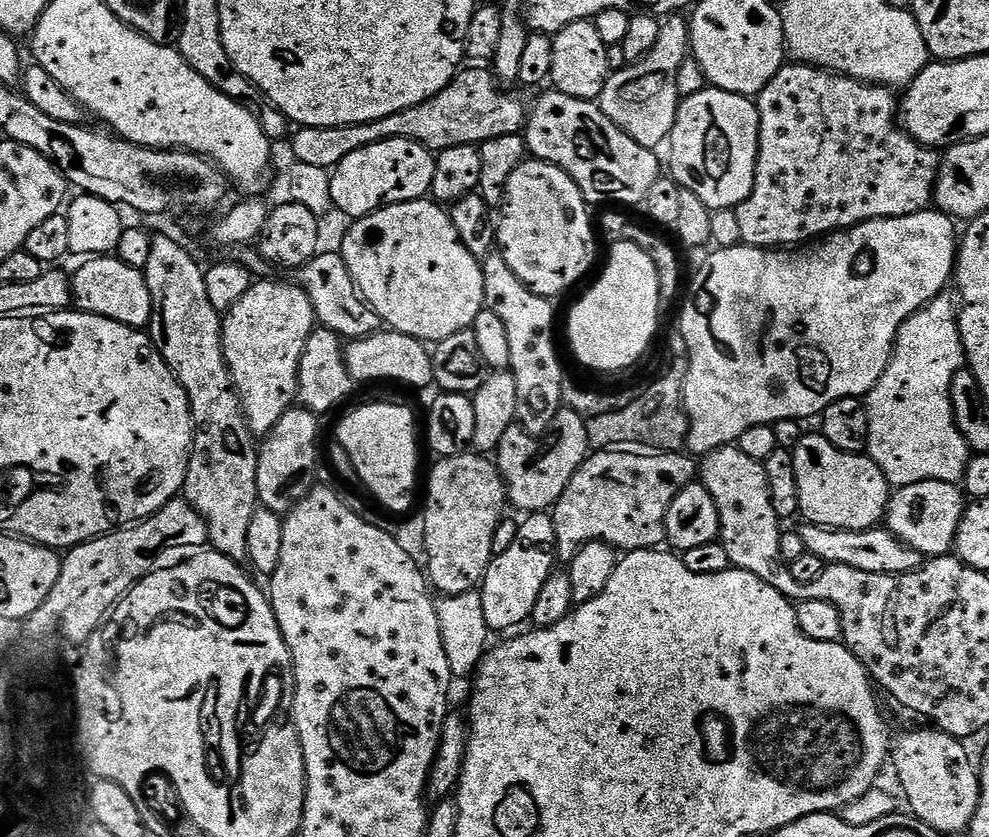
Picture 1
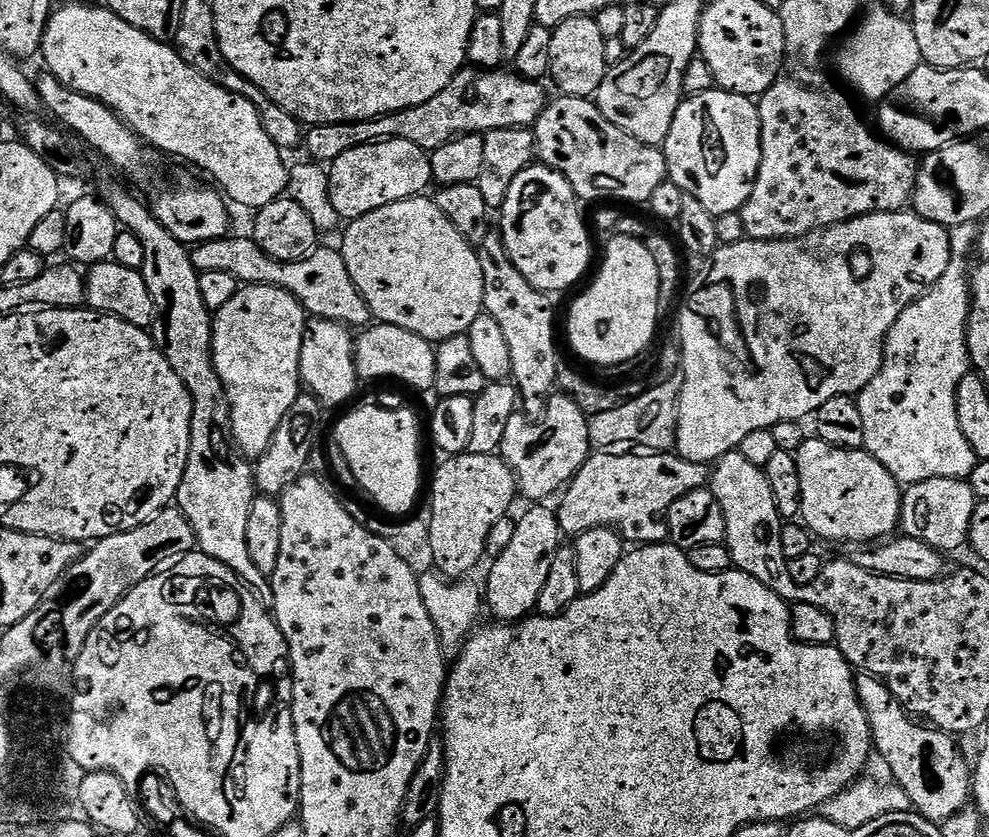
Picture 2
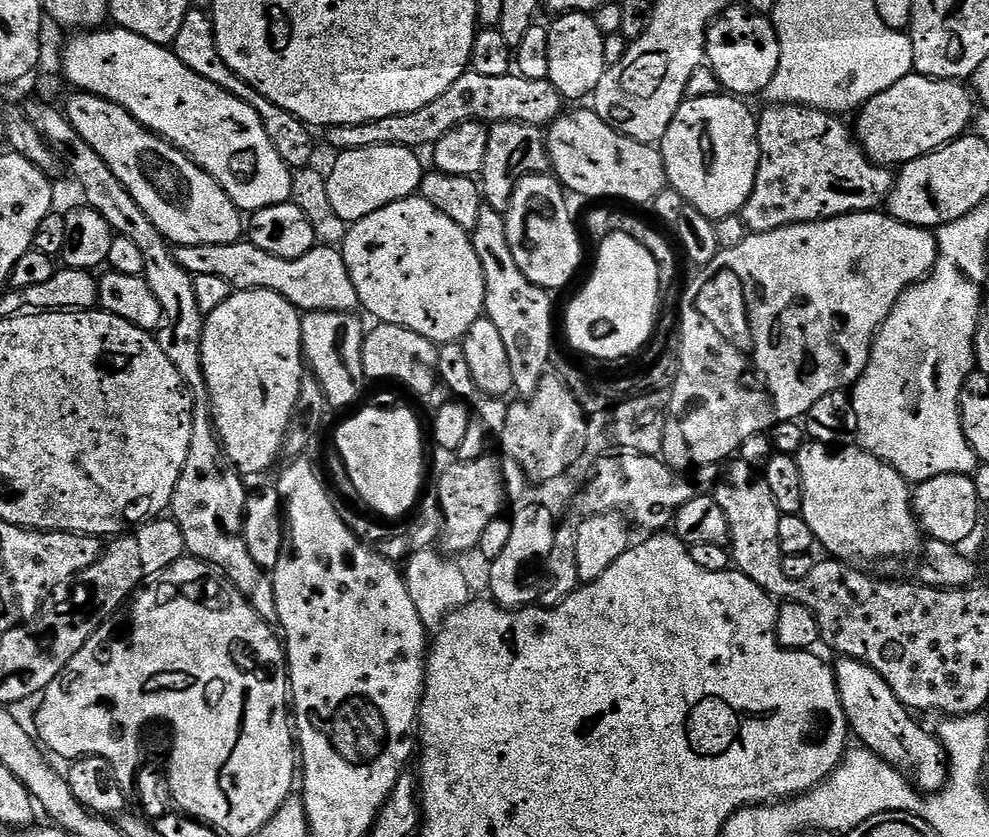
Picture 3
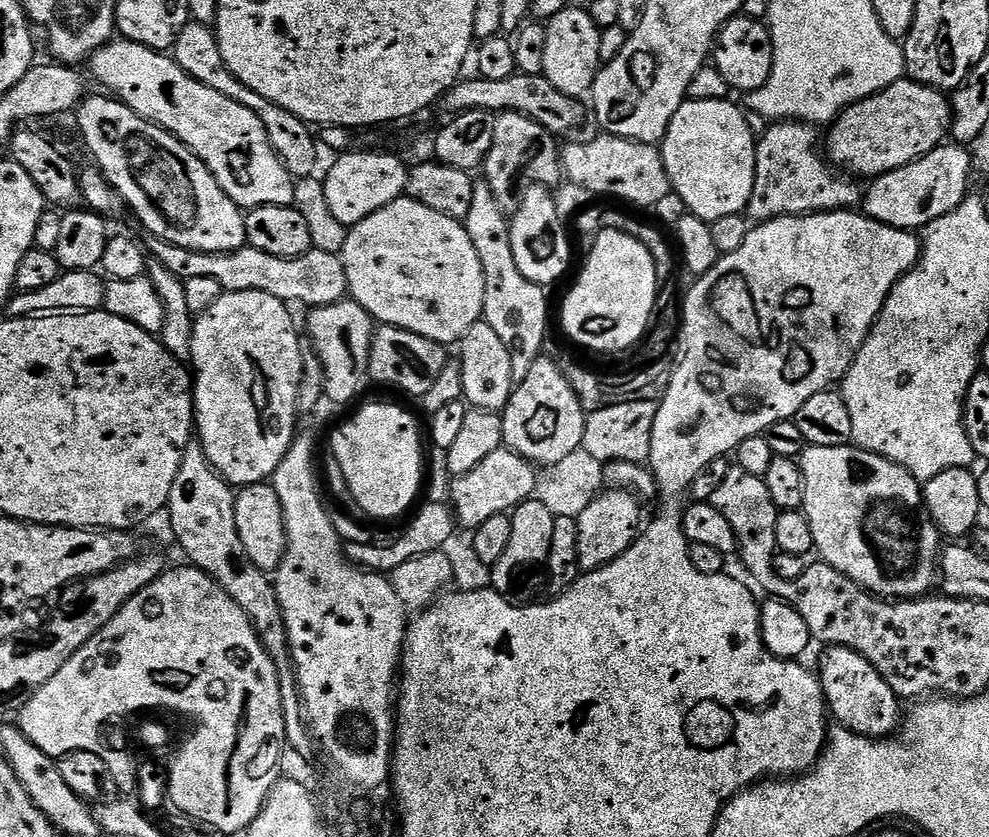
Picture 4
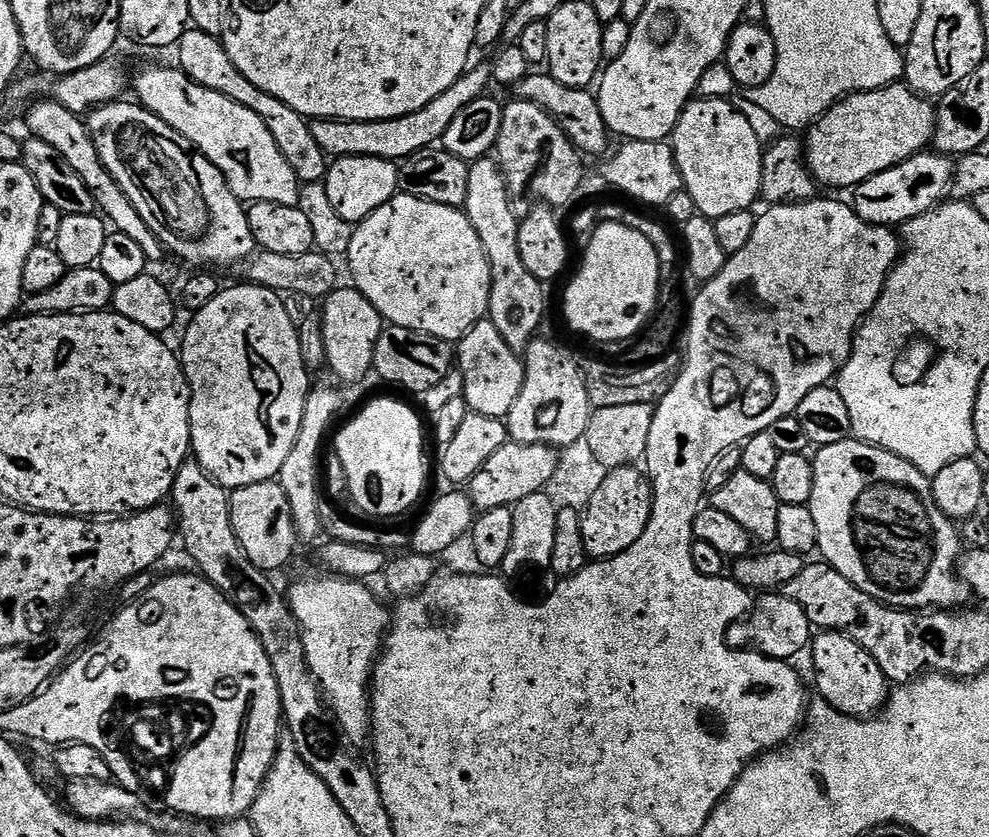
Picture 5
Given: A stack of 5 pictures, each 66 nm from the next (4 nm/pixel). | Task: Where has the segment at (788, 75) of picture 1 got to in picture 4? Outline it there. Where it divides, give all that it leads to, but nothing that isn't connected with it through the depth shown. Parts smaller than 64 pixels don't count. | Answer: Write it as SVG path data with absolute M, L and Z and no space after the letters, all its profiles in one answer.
M776 122L756 141L754 190L746 209L749 221L765 224L783 216L805 216L811 212L852 210L861 203L862 188L851 175L841 174L822 151L822 136L815 127L799 122Z

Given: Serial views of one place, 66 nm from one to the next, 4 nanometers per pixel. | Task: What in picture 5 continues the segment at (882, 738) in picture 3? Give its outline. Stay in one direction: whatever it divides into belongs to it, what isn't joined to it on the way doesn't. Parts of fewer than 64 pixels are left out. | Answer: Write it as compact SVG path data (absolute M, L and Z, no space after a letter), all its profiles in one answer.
M820 630L810 641L811 652L819 699L842 714L861 718L871 718L884 707L890 695L890 681L882 674L878 662L854 638L841 632Z

